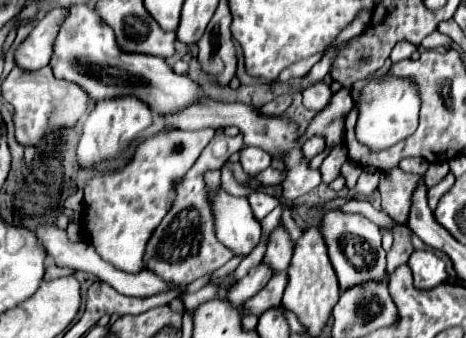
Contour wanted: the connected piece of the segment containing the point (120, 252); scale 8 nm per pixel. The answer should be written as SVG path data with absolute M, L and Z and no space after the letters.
M205 128L197 132L165 130L137 146L135 158L121 170L105 176L95 176L85 184L85 214L83 234L91 238L99 256L115 268L135 272L145 268L143 250L153 228L159 226L175 198L175 182L185 176L201 150L211 142L215 130Z

